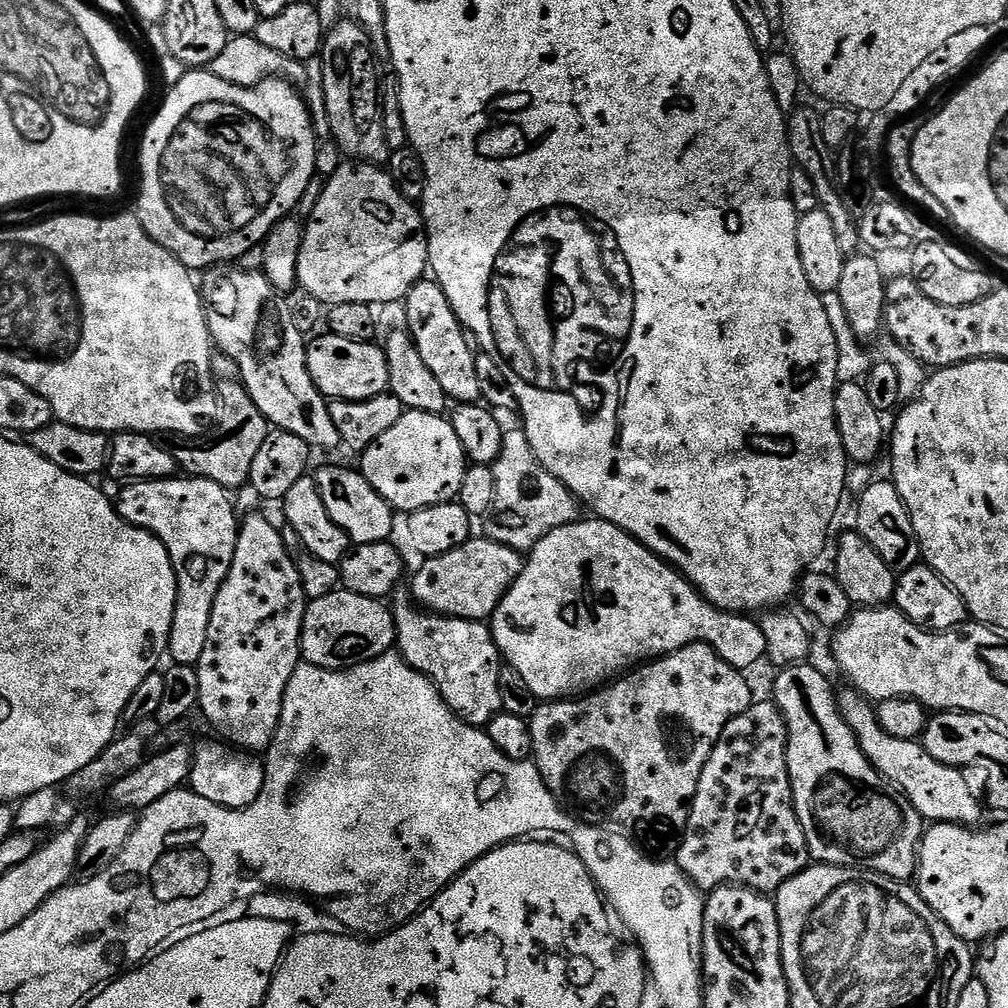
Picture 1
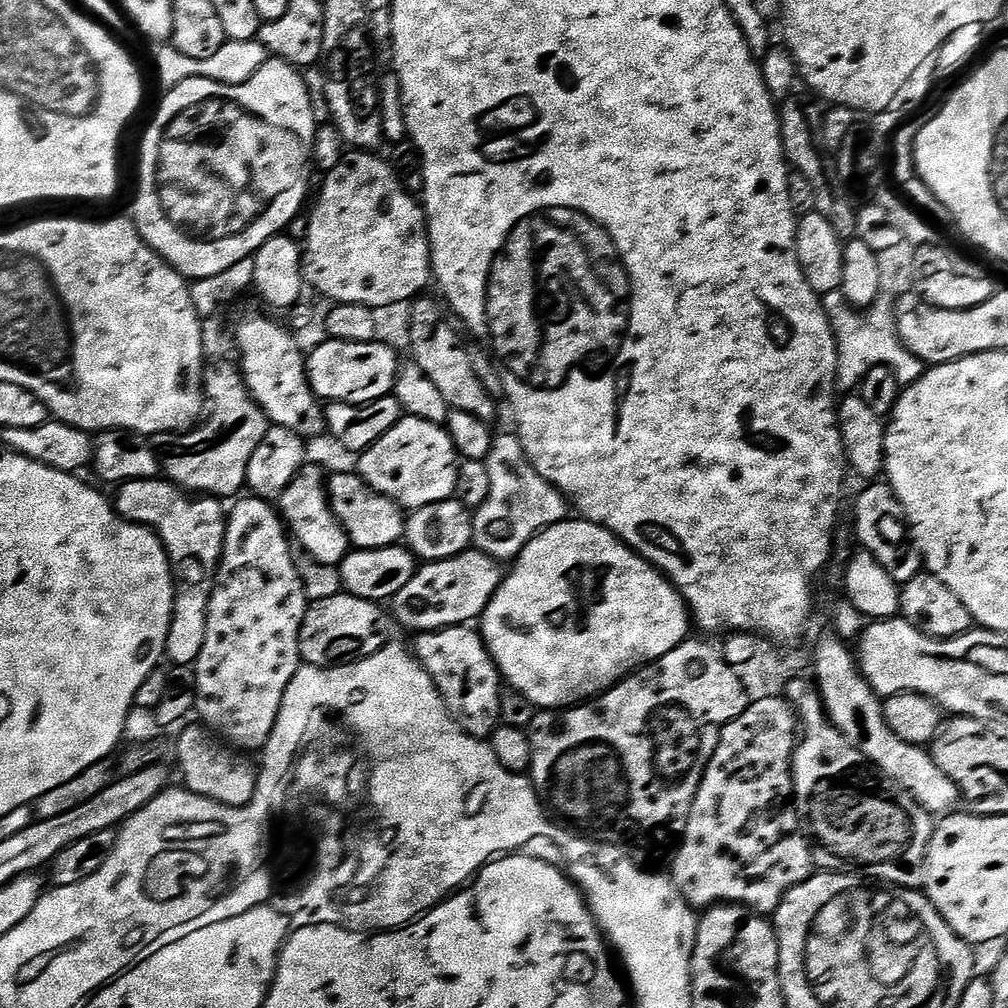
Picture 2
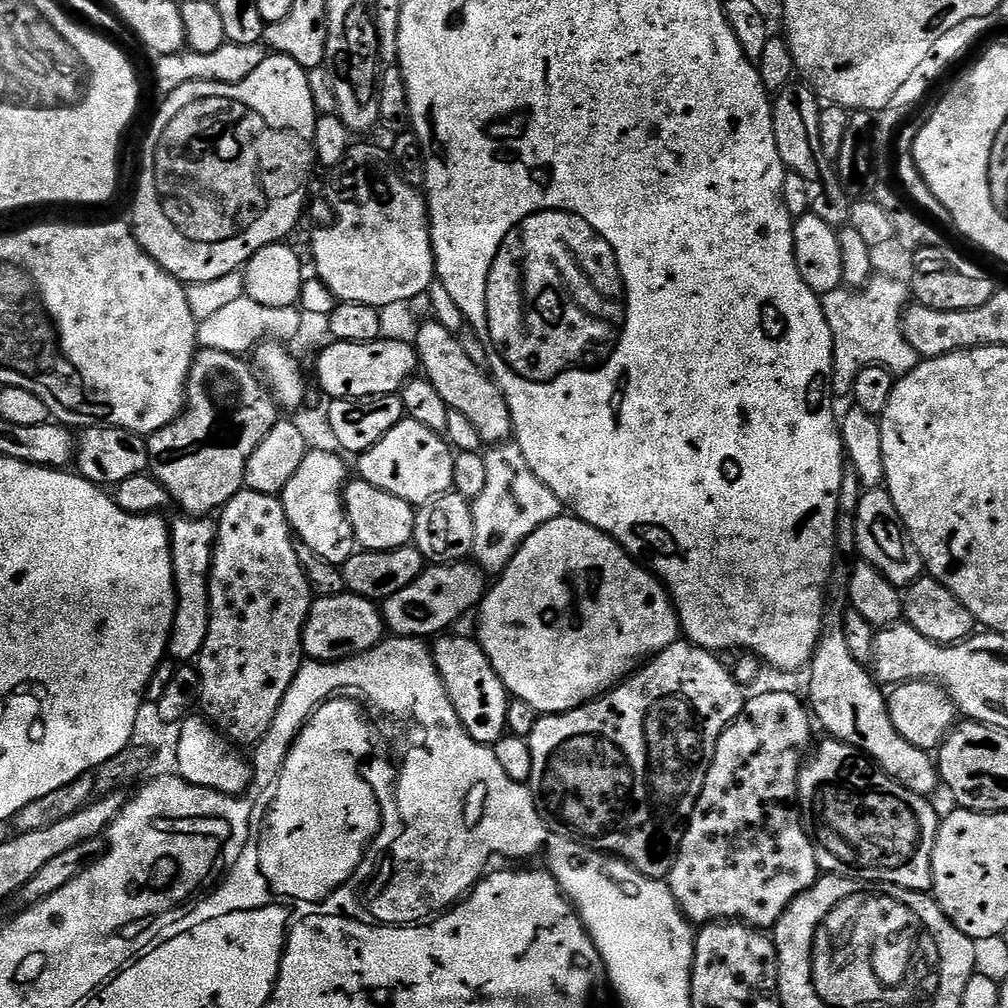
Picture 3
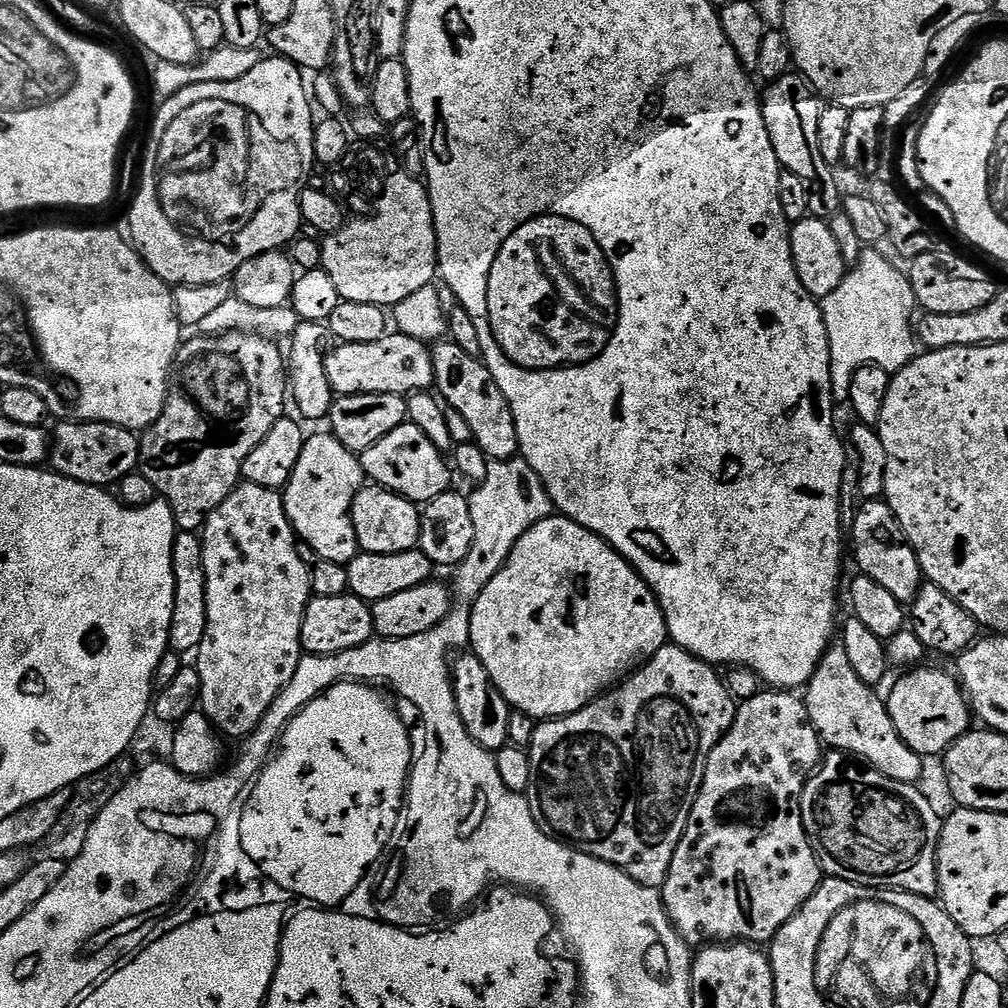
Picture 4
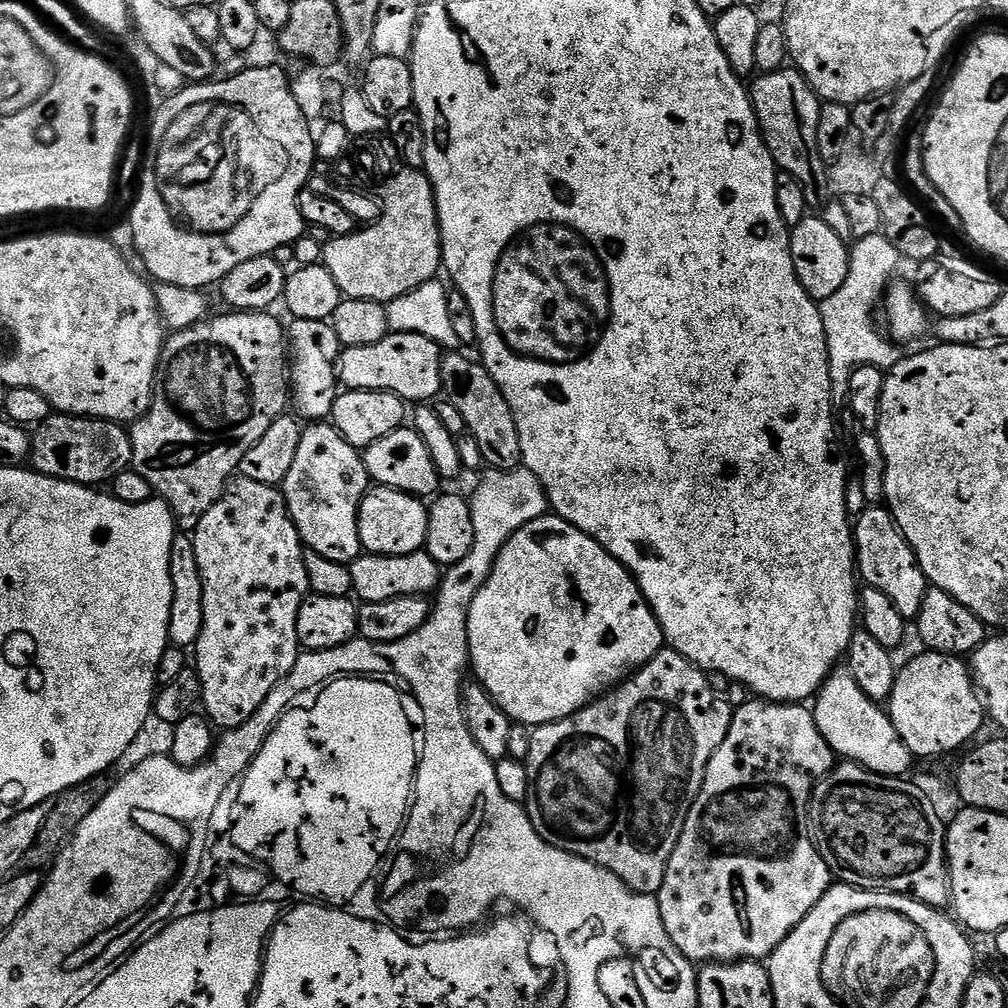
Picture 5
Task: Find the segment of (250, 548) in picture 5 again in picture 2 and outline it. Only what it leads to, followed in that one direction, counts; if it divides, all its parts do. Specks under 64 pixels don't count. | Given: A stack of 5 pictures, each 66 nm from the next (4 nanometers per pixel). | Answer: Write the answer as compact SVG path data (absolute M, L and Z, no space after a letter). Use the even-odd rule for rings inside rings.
M258 496L245 497L245 500L237 499L237 504L227 513L224 553L206 618L206 642L202 642L202 654L198 654L194 665L194 712L224 742L235 749L253 752L263 749L270 730L274 730L282 694L286 694L290 678L294 678L301 666L300 631L310 601L304 593L302 578L298 578L298 570L294 570L294 558L290 558L288 545L290 536L279 511Z

